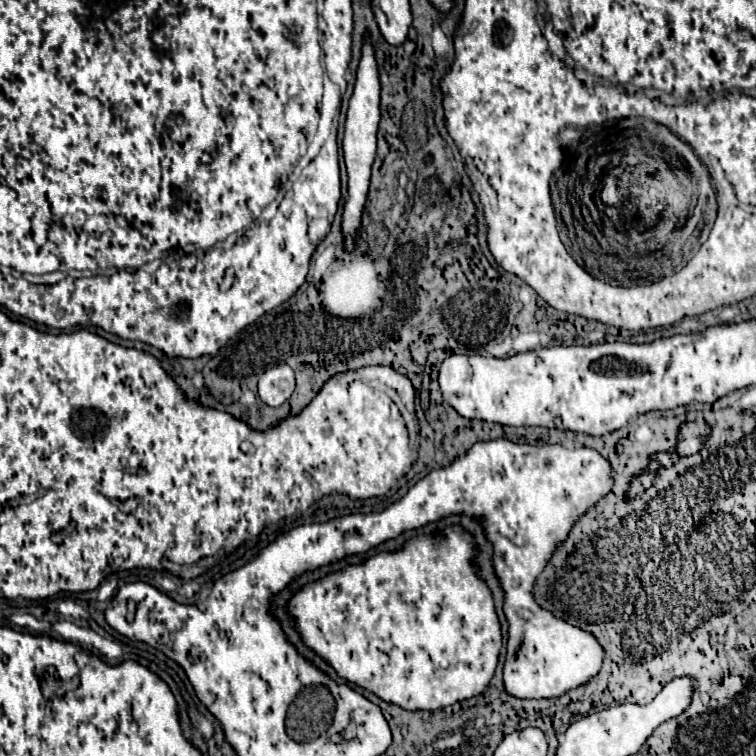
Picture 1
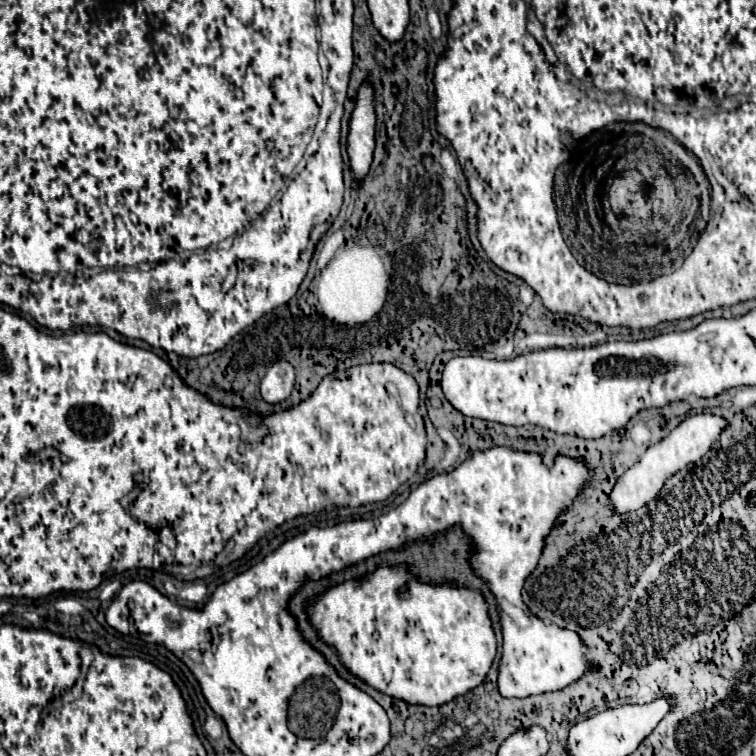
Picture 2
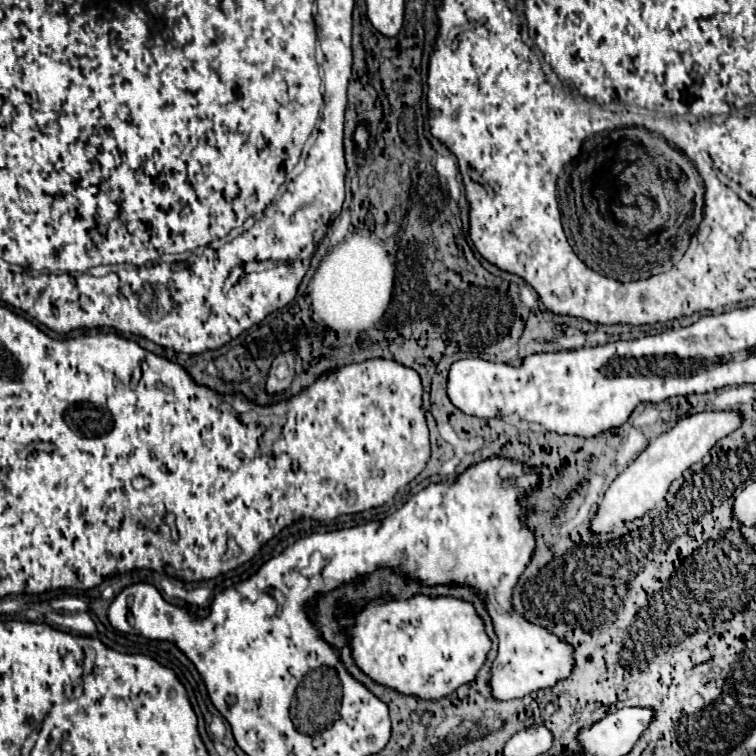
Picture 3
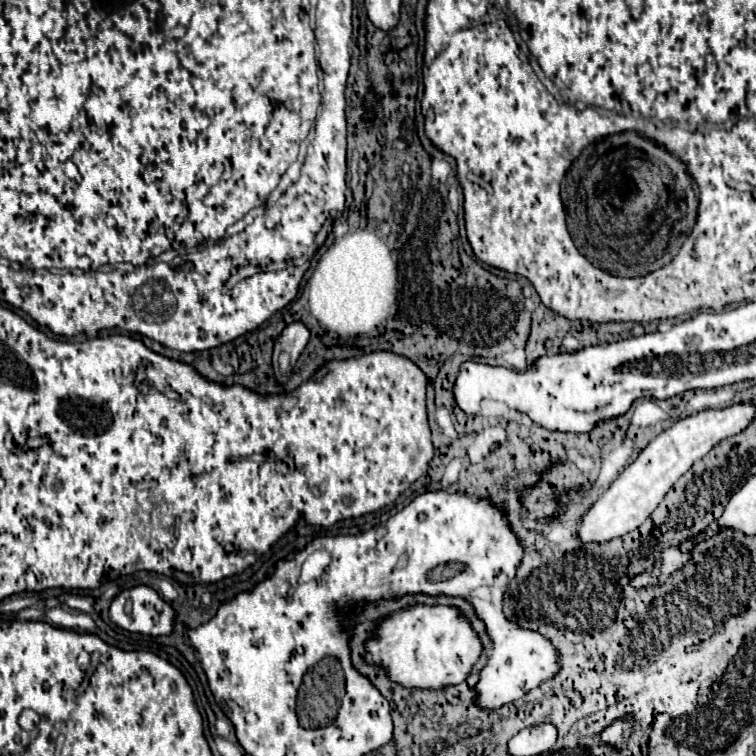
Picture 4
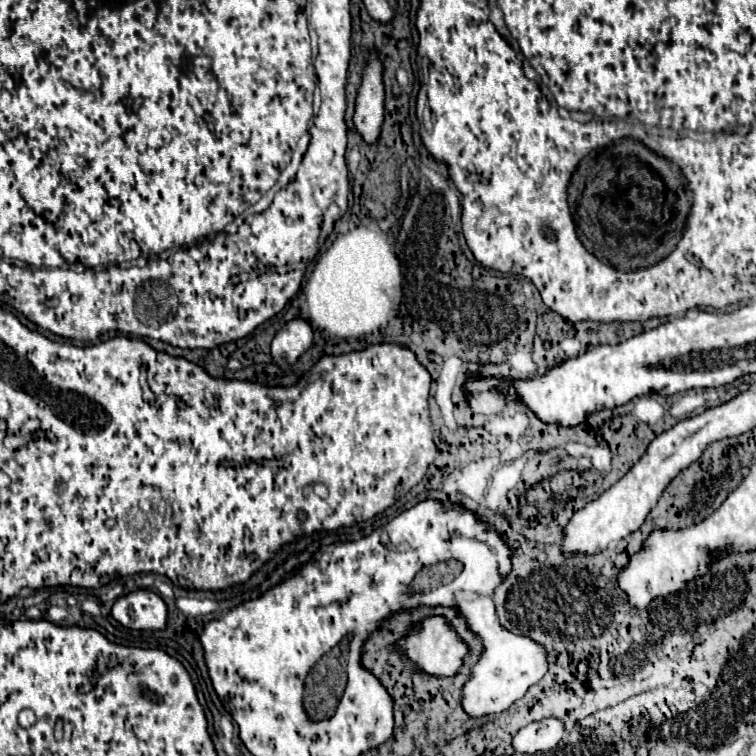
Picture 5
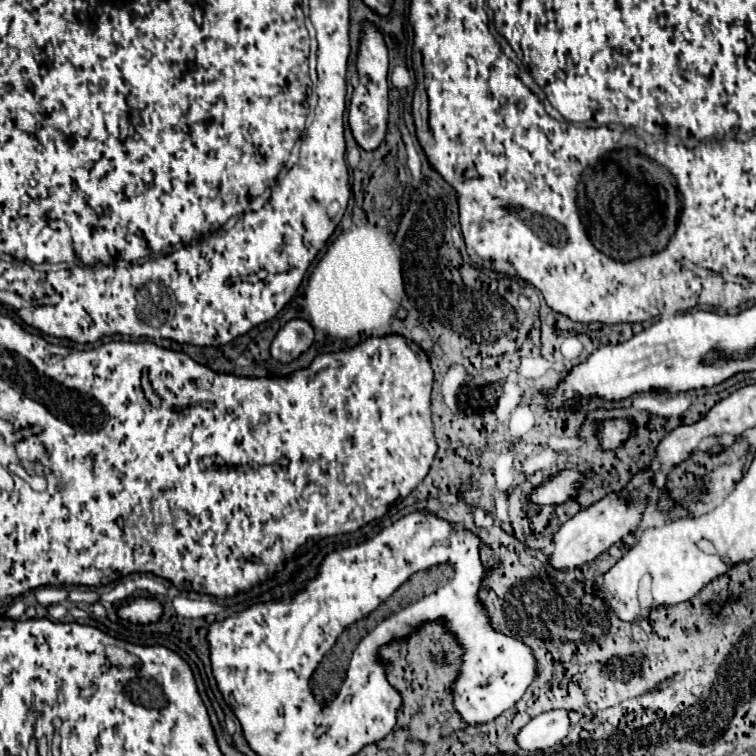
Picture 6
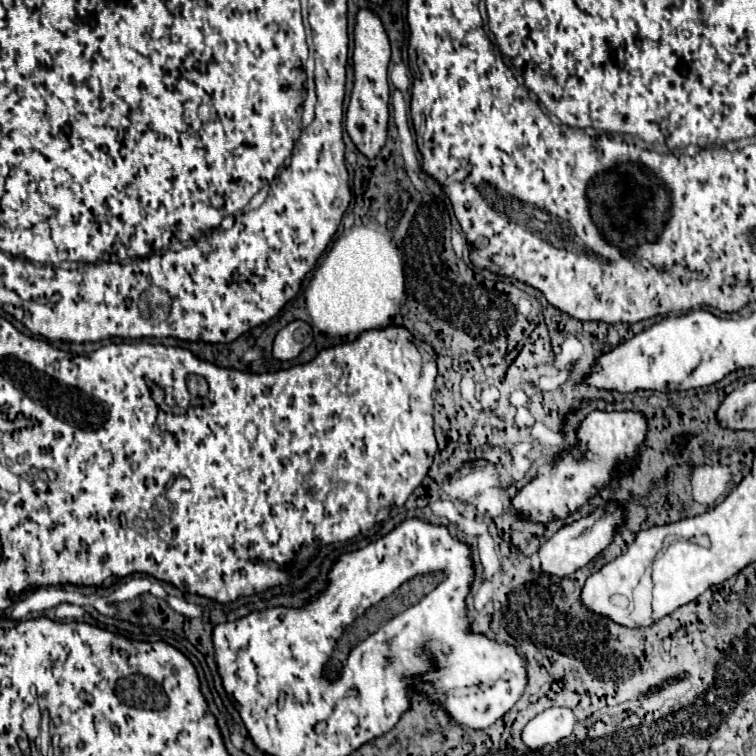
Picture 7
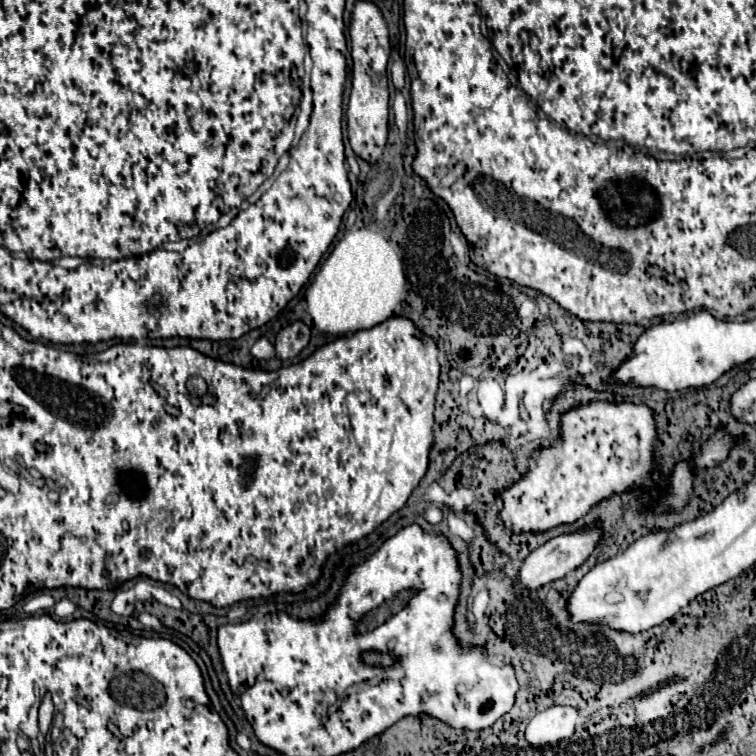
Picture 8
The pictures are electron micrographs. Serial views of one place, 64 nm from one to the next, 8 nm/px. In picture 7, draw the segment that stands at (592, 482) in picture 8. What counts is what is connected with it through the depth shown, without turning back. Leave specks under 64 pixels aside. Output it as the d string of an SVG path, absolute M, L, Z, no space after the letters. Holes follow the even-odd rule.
M592 412L582 422L578 438L582 442L580 450L588 452L588 458L578 458L570 452L562 452L548 474L536 476L528 486L524 486L512 500L514 508L526 514L534 522L546 522L550 518L566 518L576 508L580 508L598 488L606 486L614 478L612 468L636 454L638 446L644 442L646 420L636 412Z

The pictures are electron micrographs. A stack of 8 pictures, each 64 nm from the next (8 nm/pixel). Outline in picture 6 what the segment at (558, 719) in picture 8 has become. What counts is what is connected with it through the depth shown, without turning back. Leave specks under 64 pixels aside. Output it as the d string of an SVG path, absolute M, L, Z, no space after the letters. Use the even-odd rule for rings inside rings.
M552 710L536 716L530 720L520 734L516 736L516 742L522 750L544 750L556 746L562 738L566 738L570 728L570 720L566 712Z

